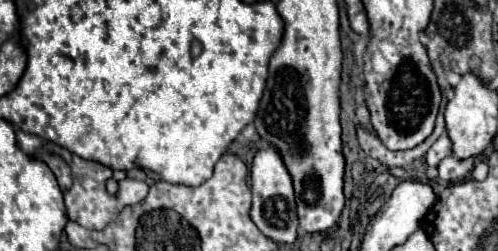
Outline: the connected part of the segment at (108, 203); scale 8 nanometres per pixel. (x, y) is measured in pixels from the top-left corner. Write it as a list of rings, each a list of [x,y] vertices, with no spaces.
[[[45,143],[47,151],[53,155],[59,155],[67,161],[67,165],[71,167],[71,175],[73,175],[73,185],[71,189],[65,193],[65,205],[69,205],[69,219],[87,227],[87,229],[103,229],[107,227],[107,223],[111,223],[111,219],[115,219],[119,215],[119,211],[123,211],[123,207],[127,205],[135,205],[139,201],[145,199],[147,195],[147,183],[145,181],[137,181],[137,179],[123,179],[119,185],[117,195],[109,195],[105,189],[105,181],[113,175],[113,171],[101,163],[95,161],[85,161],[81,157],[77,157],[75,153],[71,153],[65,147],[59,147],[55,143]]]

